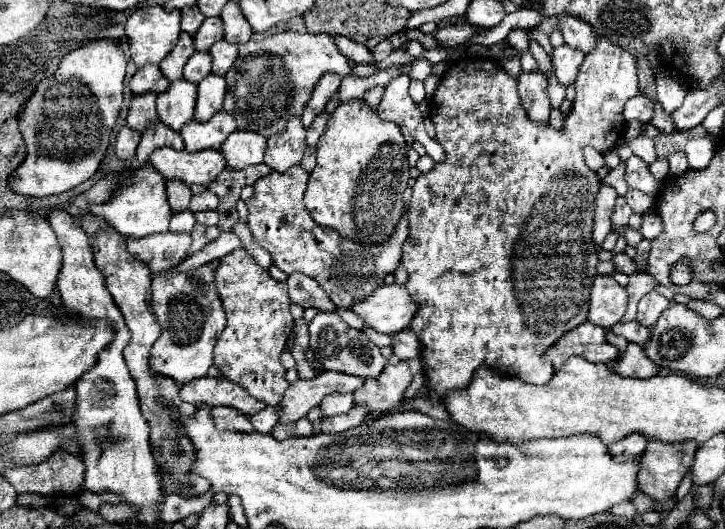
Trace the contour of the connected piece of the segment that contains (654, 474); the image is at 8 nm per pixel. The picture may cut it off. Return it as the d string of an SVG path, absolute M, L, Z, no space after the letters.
M648 440L638 470L640 492L656 502L670 500L684 474L690 470L694 454L694 442L664 444L660 440Z

